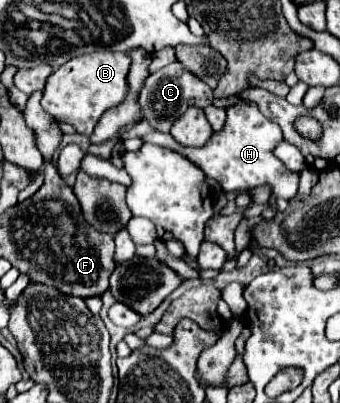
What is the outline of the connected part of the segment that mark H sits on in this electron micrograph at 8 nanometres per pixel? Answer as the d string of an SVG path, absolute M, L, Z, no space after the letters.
M243 101L225 109L227 119L221 131L213 131L211 139L203 147L183 147L171 135L151 131L141 137L143 143L153 143L159 147L169 147L179 155L185 155L191 163L201 167L201 171L215 179L223 191L247 191L251 187L269 185L271 197L275 199L293 199L297 193L299 173L293 173L285 167L281 159L273 155L273 149L283 141L283 131L277 123L269 121L253 101Z

